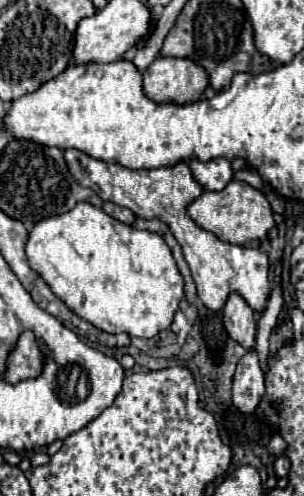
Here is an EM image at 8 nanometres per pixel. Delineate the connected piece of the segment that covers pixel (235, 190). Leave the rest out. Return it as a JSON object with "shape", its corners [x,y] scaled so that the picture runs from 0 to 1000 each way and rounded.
{"shape":[[[770,361],[724,389],[671,385],[638,409],[625,409],[618,433],[651,458],[704,470],[717,482],[763,494],[816,494],[822,486],[875,482],[882,470],[901,462],[901,429],[868,389],[822,377],[816,369]]]}

